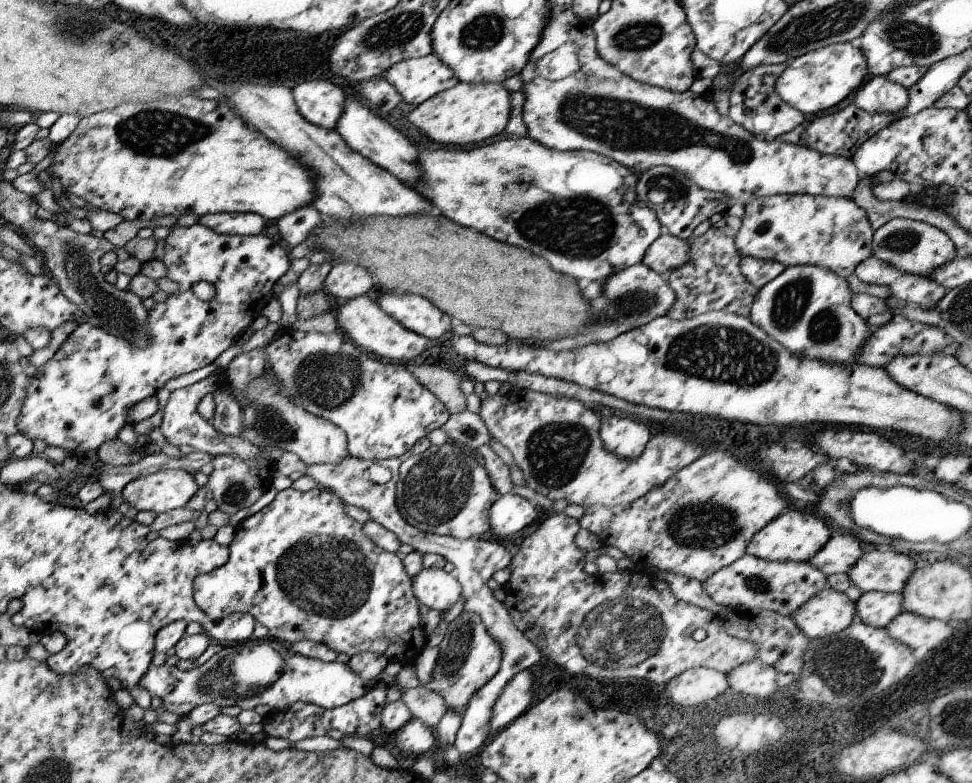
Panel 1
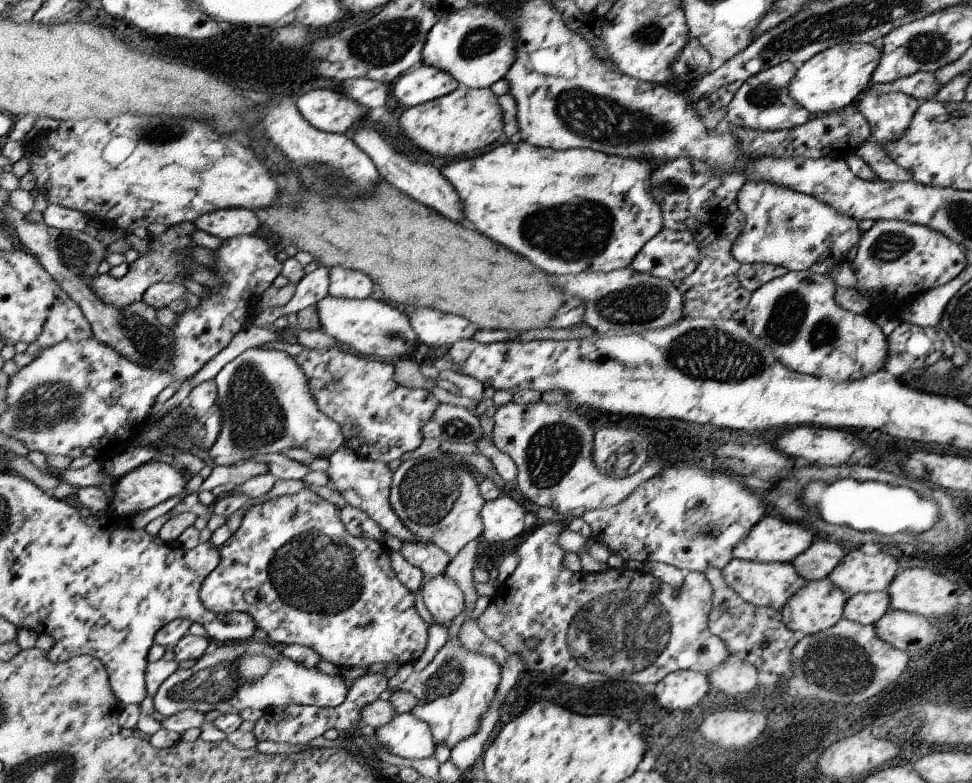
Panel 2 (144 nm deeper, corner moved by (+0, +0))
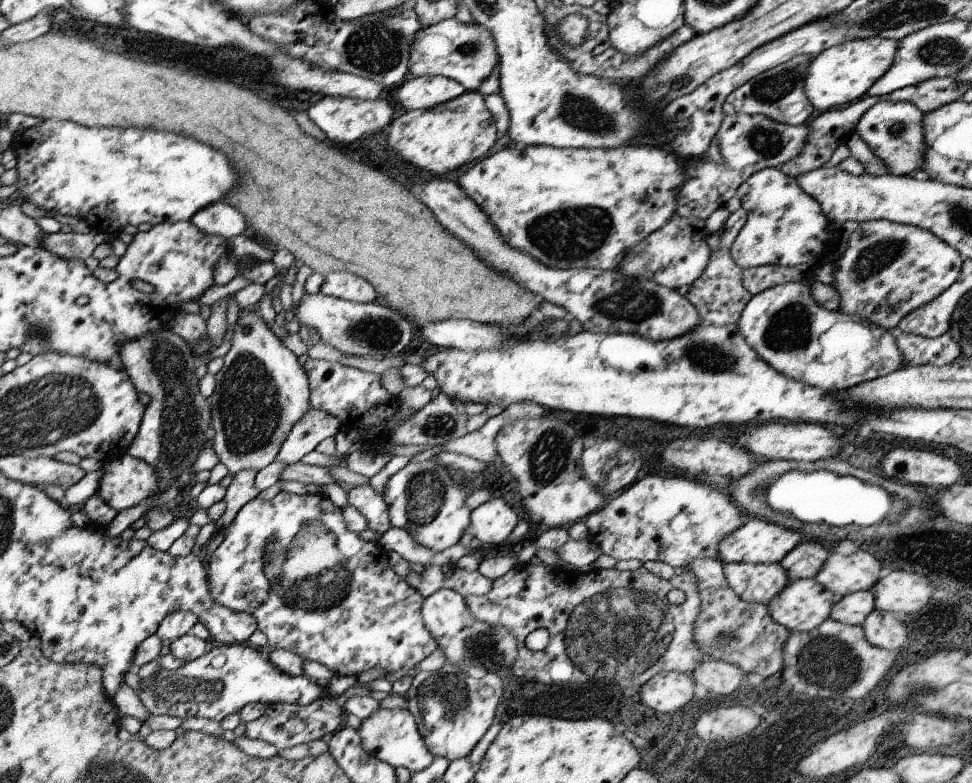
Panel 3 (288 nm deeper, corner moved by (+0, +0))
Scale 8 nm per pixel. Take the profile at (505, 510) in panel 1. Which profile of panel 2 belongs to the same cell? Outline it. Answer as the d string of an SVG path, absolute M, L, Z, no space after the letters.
M499 496L483 504L479 518L483 522L481 538L485 542L507 542L523 530L525 510L511 498Z

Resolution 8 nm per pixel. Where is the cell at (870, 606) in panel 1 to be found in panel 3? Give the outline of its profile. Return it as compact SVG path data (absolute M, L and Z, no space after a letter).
M853 592L835 600L829 612L829 620L841 622L843 626L861 626L869 612L875 610L873 592Z

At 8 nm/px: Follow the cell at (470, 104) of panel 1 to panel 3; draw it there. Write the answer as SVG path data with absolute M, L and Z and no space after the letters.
M463 92L457 100L445 102L433 110L409 110L395 118L387 126L385 146L403 162L415 166L417 170L429 172L433 178L445 178L447 172L483 160L497 136L493 118L485 106L485 96L481 92Z

